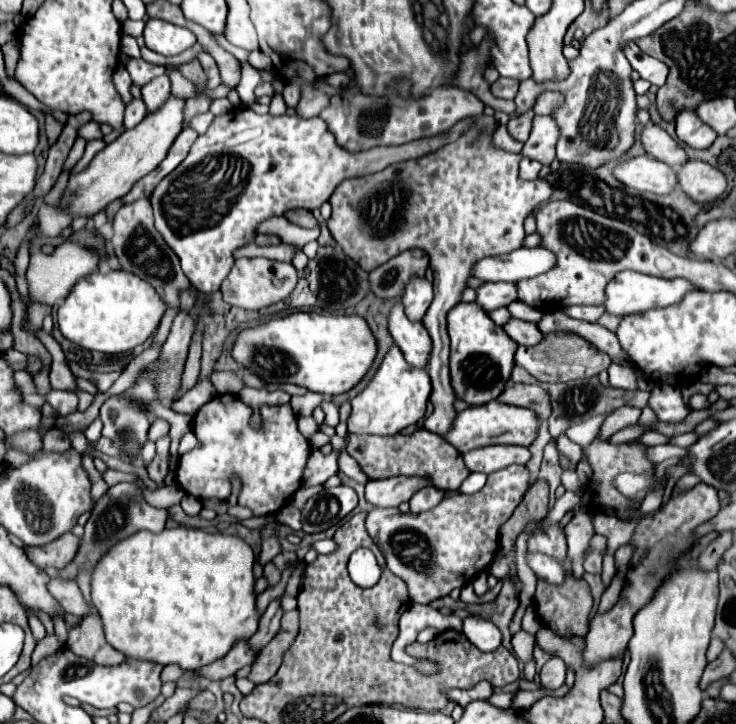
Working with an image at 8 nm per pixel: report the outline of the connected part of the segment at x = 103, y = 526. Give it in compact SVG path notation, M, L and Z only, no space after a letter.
M122 482L122 484L116 484L112 488L108 488L108 492L98 500L90 520L86 522L86 532L80 540L80 550L76 554L76 560L72 560L70 568L64 568L64 572L60 570L54 570L54 568L46 568L46 574L48 576L64 576L64 578L74 578L76 572L86 566L88 570L94 568L96 560L100 560L100 556L110 548L110 544L116 544L124 538L128 538L130 534L138 532L138 530L150 530L150 532L160 532L164 530L164 524L166 524L166 510L158 510L158 508L152 508L148 504L148 514L142 514L142 504L144 500L138 498L138 490L136 490L136 484L134 482Z

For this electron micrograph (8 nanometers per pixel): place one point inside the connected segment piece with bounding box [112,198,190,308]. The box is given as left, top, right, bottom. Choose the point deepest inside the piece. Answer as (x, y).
(140, 249)

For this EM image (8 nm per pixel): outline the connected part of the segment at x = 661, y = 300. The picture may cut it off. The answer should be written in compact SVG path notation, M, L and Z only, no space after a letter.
M622 270L614 276L614 280L606 286L606 300L604 300L604 308L608 314L614 316L626 316L626 314L634 314L634 312L644 312L650 308L664 308L670 304L676 304L684 298L684 292L694 290L692 284L688 284L688 280L666 280L666 278L654 278L648 274L640 274L634 270Z

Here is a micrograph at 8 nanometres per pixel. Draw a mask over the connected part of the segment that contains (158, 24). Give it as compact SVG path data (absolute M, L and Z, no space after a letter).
M152 18L144 28L146 46L164 56L176 56L196 44L196 36L182 26L174 26L170 22Z

